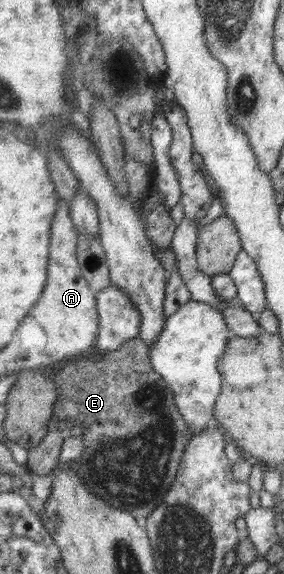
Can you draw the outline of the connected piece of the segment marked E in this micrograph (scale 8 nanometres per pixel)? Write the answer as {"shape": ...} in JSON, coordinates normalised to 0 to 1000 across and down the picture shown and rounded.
{"shape":[[[479,587],[437,596],[394,617],[373,617],[331,605],[204,632],[183,643],[197,643],[197,700],[187,723],[211,732],[268,730],[296,744],[296,787],[275,801],[250,807],[268,831],[317,859],[370,878],[447,890],[475,902],[521,902],[549,882],[570,876],[577,862],[599,855],[620,834],[648,777],[662,770],[662,744],[620,711],[609,685],[585,662],[532,639],[525,605],[493,587]]]}

